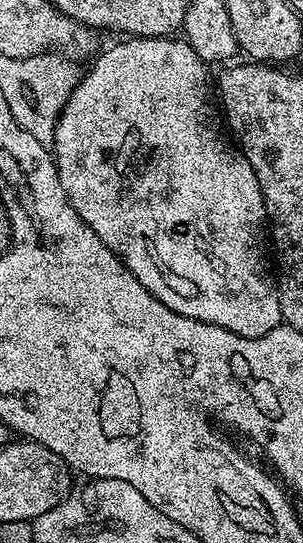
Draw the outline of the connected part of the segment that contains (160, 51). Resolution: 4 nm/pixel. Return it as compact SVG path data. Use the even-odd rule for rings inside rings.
M122 38L119 40L122 41L112 45L91 66L87 76L85 73L79 79L74 93L68 98L56 122L52 155L54 165L58 167L60 186L64 186L64 194L72 210L76 210L76 214L91 228L96 238L100 238L100 242L104 242L104 246L108 246L108 250L112 250L114 256L120 257L122 265L138 279L140 286L144 286L164 306L168 306L181 316L187 316L205 324L215 324L224 330L232 330L244 338L260 338L268 334L268 330L277 328L283 323L278 301L278 286L272 275L271 261L268 259L266 207L260 182L256 182L256 170L252 170L248 158L231 143L220 123L220 116L212 99L211 85L210 88L206 85L207 65L196 54L196 50L192 50L192 46L182 38Z

